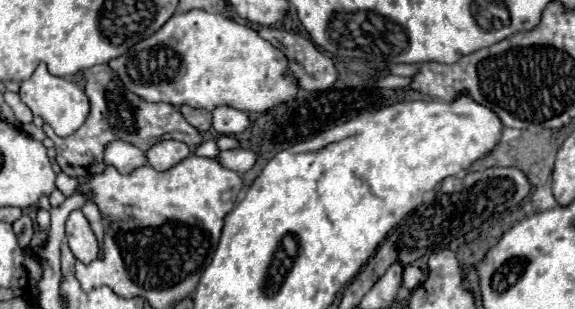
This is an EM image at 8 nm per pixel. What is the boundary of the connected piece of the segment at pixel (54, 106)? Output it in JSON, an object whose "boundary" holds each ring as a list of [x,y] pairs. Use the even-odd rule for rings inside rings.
{"boundary":[[[38,67],[30,79],[20,83],[20,99],[30,107],[34,115],[40,115],[48,125],[52,125],[52,129],[60,137],[72,135],[88,117],[88,97],[84,95],[84,91],[72,81],[52,77],[46,67]]]}

